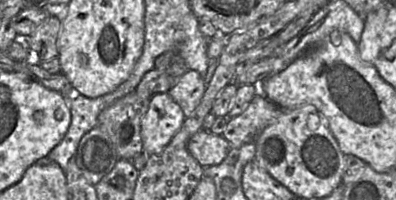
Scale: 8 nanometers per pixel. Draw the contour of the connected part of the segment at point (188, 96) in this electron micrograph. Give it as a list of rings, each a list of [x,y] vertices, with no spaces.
[[[188,70],[169,91],[172,99],[189,117],[200,104],[206,90],[205,79],[195,70]]]

